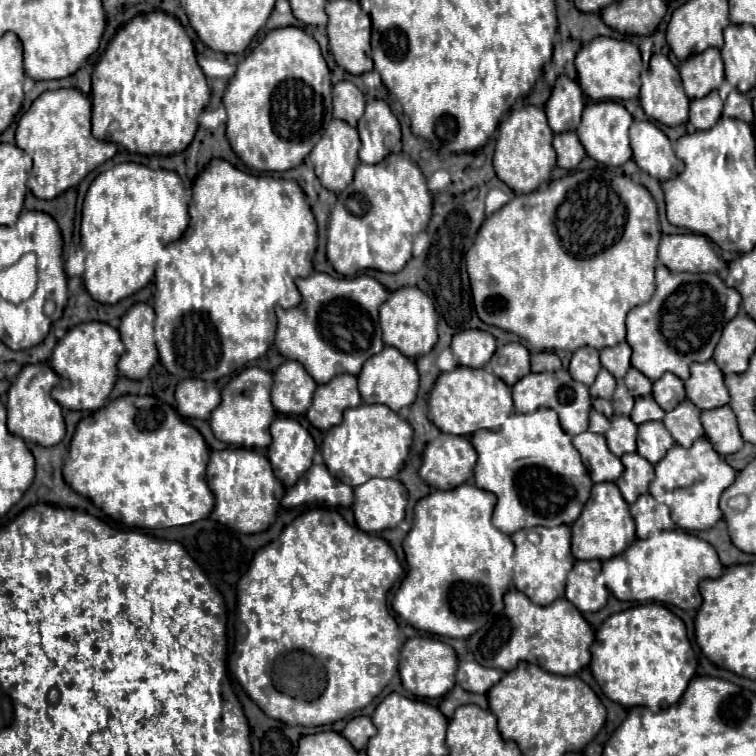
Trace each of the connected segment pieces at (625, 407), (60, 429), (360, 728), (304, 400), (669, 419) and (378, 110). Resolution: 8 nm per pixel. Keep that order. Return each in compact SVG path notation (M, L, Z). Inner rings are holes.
M622 381L616 387L616 393L612 397L612 405L614 413L617 415L630 415L634 407L634 397L628 395L628 389L624 387Z
M36 363L36 365L24 365L22 371L18 373L16 381L10 385L8 391L8 429L14 435L20 435L26 441L38 443L38 445L56 445L64 433L64 415L62 415L62 407L60 403L56 403L50 395L52 387L56 385L58 375L56 371L52 371L52 367L48 363Z
M358 715L358 717L354 717L354 719L350 719L350 721L346 723L342 735L352 743L352 747L354 747L356 751L360 751L360 749L366 747L368 739L376 735L376 727L374 727L374 723L370 721L370 717Z
M284 361L274 371L272 405L284 415L304 415L312 403L316 381L304 371L302 363Z
M684 401L680 403L680 407L666 413L664 425L672 433L674 441L682 447L690 447L696 439L704 435L704 427L700 423L700 409L690 401Z
M370 101L357 130L362 142L358 152L362 163L376 164L390 153L400 153L400 123L386 101Z

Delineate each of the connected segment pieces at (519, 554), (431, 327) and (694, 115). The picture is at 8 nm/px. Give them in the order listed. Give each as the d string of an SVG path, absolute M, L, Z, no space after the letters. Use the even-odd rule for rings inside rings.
M558 525L558 527L532 527L512 533L512 541L516 545L514 551L514 573L512 581L518 591L528 595L538 605L550 605L554 599L564 595L564 583L566 575L574 565L574 555L570 551L570 527ZM528 533L540 535L538 543L528 541Z
M400 287L392 291L388 301L380 305L380 325L384 331L384 343L396 347L402 355L408 355L410 359L426 355L438 339L434 303L418 287Z
M710 91L702 99L692 99L690 101L690 123L696 129L708 129L720 119L722 107L724 107L724 101L720 99L718 91Z

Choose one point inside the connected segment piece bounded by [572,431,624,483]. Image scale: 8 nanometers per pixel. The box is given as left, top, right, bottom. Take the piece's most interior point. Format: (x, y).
(603, 466)

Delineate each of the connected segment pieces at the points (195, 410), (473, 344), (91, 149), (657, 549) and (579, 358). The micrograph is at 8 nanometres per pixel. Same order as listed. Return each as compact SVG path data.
M184 379L176 387L176 407L184 417L208 419L220 403L220 391L214 383L202 379Z
M460 331L452 337L452 353L464 367L484 367L496 351L496 339L488 331Z
M74 87L46 91L30 109L20 117L16 129L16 145L24 149L32 161L32 175L28 179L28 189L40 199L52 199L66 189L78 185L92 169L112 159L118 151L116 143L98 141L90 133L90 111L92 103L88 95Z
M680 529L658 531L648 539L638 539L622 555L602 563L604 583L620 601L666 603L686 611L698 609L702 603L698 589L700 581L706 577L720 577L722 571L724 567L716 549L696 535Z
M580 347L572 355L570 367L568 367L570 375L584 385L592 385L600 369L602 369L602 365L598 359L598 351L594 347Z

